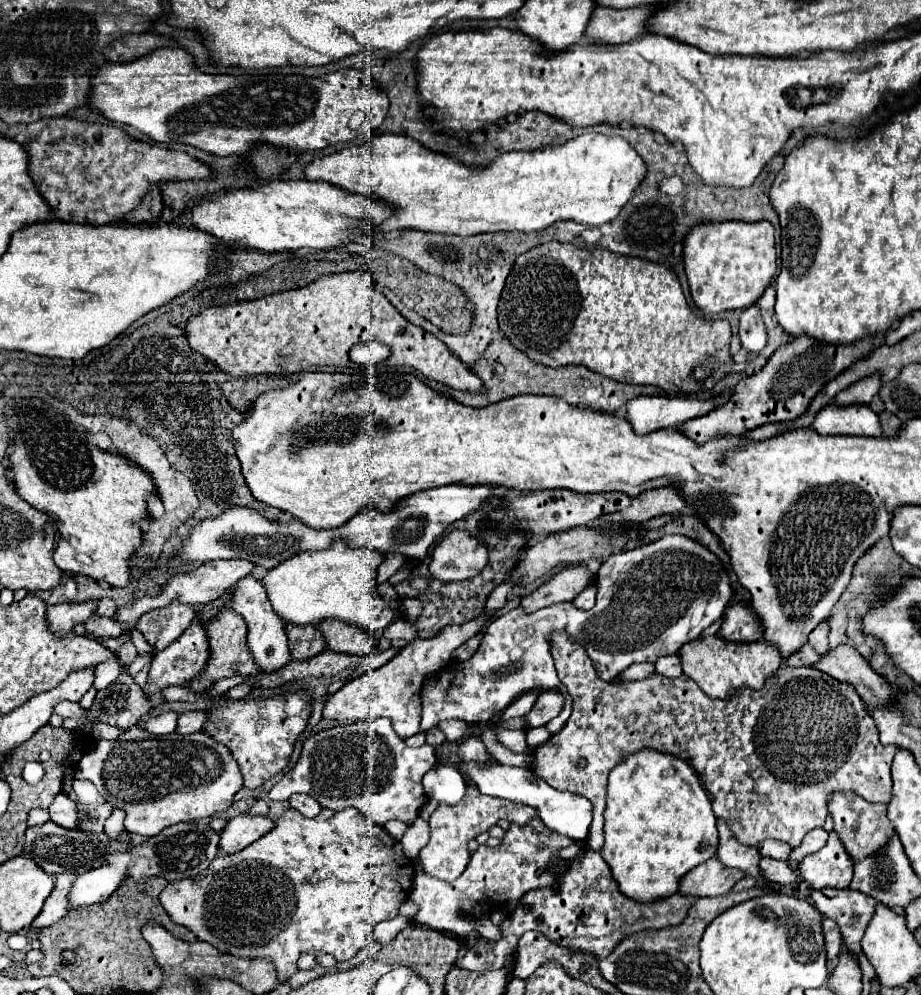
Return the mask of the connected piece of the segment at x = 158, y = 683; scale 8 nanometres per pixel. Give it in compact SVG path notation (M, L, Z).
M193 623L185 629L183 635L179 635L169 647L165 647L163 651L157 651L153 661L151 661L151 669L149 669L149 681L143 687L145 695L153 701L153 707L163 703L161 697L161 689L167 685L183 685L185 681L189 681L191 677L195 677L197 673L203 671L205 663L209 659L209 643L207 643L207 633L199 623Z

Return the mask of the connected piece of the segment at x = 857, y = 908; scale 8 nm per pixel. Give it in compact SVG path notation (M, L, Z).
M825 889L825 891L813 891L813 903L817 909L833 919L843 935L843 941L849 945L855 955L861 953L861 937L875 913L875 905L879 901L873 901L873 897L867 897L865 893L855 893L855 889Z

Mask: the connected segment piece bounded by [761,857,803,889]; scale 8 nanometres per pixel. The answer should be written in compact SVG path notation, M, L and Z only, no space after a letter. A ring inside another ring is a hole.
M763 857L761 859L761 869L763 869L763 873L769 881L775 881L775 883L781 883L781 885L793 885L795 889L803 883L799 879L799 875L787 865L787 861L777 861L777 859Z

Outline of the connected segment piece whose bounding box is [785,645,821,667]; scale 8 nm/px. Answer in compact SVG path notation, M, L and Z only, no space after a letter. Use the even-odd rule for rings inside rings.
M805 645L803 649L799 649L799 651L795 653L795 657L787 659L785 663L787 663L789 667L803 667L803 665L813 665L813 663L817 663L819 657L821 657L819 653L815 653L809 645Z

